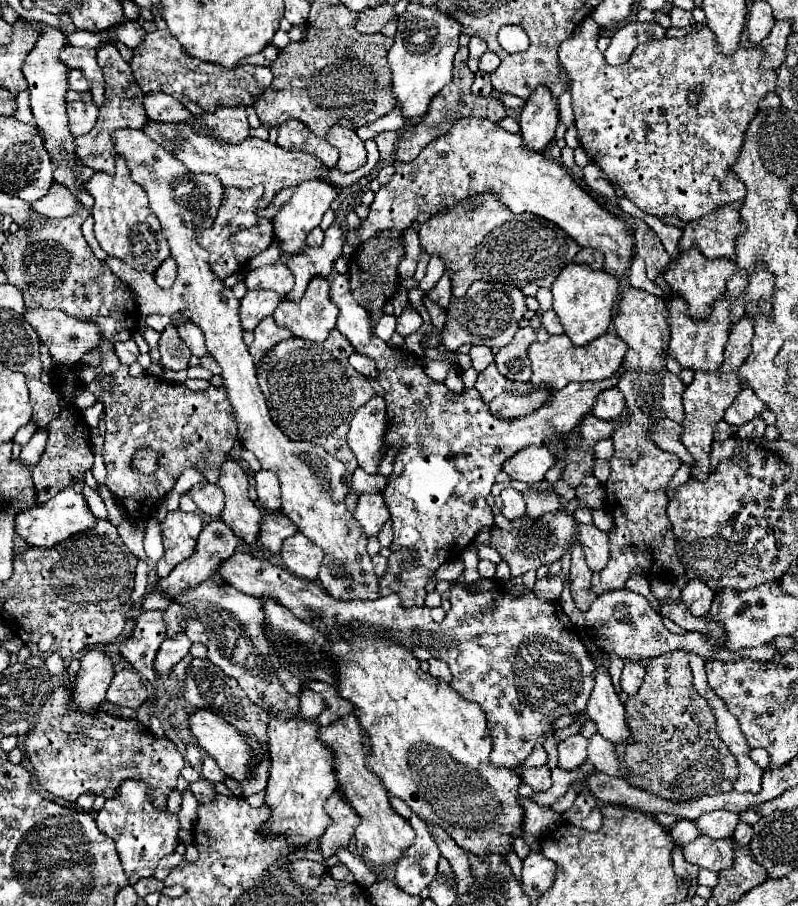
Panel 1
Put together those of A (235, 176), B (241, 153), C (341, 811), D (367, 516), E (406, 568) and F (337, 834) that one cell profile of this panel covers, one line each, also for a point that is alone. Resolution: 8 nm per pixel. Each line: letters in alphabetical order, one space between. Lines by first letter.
A B
C F
D
E

